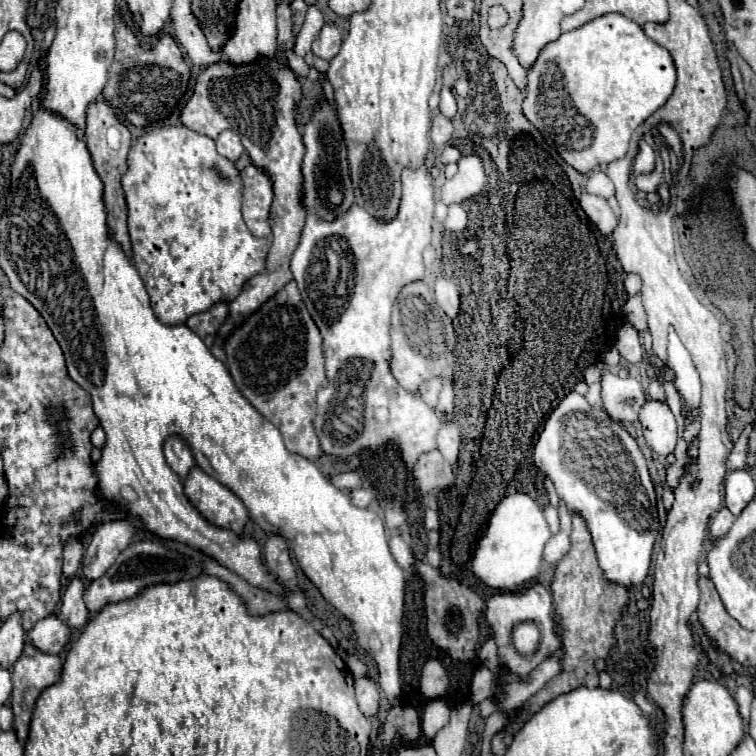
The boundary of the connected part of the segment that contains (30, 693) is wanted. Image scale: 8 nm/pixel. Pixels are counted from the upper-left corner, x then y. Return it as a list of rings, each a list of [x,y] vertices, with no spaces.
[[[26,644],[22,656],[18,658],[18,662],[14,664],[14,672],[12,672],[12,682],[14,682],[14,692],[12,692],[12,710],[14,710],[14,730],[18,734],[18,738],[24,742],[28,738],[28,728],[30,728],[30,720],[32,720],[32,712],[36,706],[36,700],[40,696],[40,692],[52,684],[56,684],[56,680],[60,680],[60,672],[62,672],[62,660],[58,654],[46,654],[40,652],[36,646]]]

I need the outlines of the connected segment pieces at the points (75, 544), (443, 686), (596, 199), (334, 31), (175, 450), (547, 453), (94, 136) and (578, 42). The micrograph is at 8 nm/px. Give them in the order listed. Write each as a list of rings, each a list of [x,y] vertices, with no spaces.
[[[70,536],[64,544],[64,576],[76,576],[78,570],[80,570],[80,562],[82,562],[82,554],[84,554],[84,548],[82,548],[82,542],[78,540],[78,536]]]
[[[438,660],[426,662],[426,666],[422,670],[420,688],[422,688],[422,694],[426,698],[440,698],[440,696],[446,694],[446,690],[448,690],[448,674],[446,674],[444,666]]]
[[[582,194],[580,198],[580,206],[586,212],[586,216],[592,220],[592,224],[596,224],[596,228],[600,228],[600,232],[604,236],[610,236],[616,230],[618,218],[614,216],[614,212],[610,210],[606,198],[600,196],[592,196],[592,194]]]
[[[324,26],[312,44],[312,52],[314,52],[314,56],[330,60],[340,52],[340,46],[342,46],[342,36],[340,36],[338,28]]]
[[[176,434],[168,436],[168,440],[164,442],[164,456],[170,468],[180,476],[180,480],[186,480],[188,472],[196,466],[192,450],[188,448],[188,442]]]
[[[570,392],[548,418],[534,450],[534,464],[548,478],[552,478],[556,492],[566,502],[568,510],[582,512],[594,540],[604,580],[610,584],[620,584],[624,588],[642,584],[648,576],[652,548],[660,524],[656,512],[656,494],[648,476],[646,460],[626,428],[618,422],[612,422],[600,408],[590,408],[584,396],[580,396],[578,392]]]
[[[96,100],[88,106],[88,116],[86,116],[86,144],[88,150],[92,154],[92,162],[96,172],[100,174],[102,182],[104,182],[104,202],[106,202],[106,210],[108,210],[108,226],[110,226],[110,234],[116,242],[122,244],[124,252],[130,256],[132,248],[130,248],[130,238],[128,238],[128,226],[126,226],[126,216],[128,216],[128,206],[126,206],[126,198],[124,198],[124,190],[122,190],[122,176],[128,170],[126,166],[126,156],[128,156],[128,148],[130,148],[130,130],[128,126],[116,116],[114,108],[104,102],[104,100]]]
[[[604,14],[572,32],[564,32],[540,52],[536,64],[528,72],[522,112],[542,138],[558,150],[566,164],[580,174],[588,174],[626,156],[632,132],[670,98],[674,84],[676,68],[670,54],[646,38],[644,30],[626,16]]]

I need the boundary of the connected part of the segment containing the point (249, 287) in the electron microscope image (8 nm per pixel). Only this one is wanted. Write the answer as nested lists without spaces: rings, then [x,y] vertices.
[[[260,58],[254,64],[246,66],[230,66],[226,62],[208,66],[204,72],[198,74],[194,82],[194,92],[184,104],[180,112],[180,122],[208,138],[216,138],[222,130],[234,130],[252,158],[256,168],[264,168],[268,176],[272,176],[274,200],[270,208],[270,228],[272,228],[272,246],[266,256],[266,270],[250,280],[244,282],[242,292],[238,298],[228,302],[228,318],[220,326],[218,336],[222,340],[228,338],[228,332],[242,324],[260,304],[268,302],[284,284],[292,280],[290,272],[290,258],[298,246],[300,232],[304,228],[306,210],[300,204],[300,188],[302,188],[302,174],[300,162],[304,156],[302,136],[294,122],[294,108],[300,100],[300,82],[296,74],[284,66],[280,68],[278,60]]]

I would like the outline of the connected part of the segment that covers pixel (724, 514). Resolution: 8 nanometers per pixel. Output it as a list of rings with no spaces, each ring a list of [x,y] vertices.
[[[722,508],[722,510],[720,510],[720,512],[714,516],[714,520],[712,520],[710,534],[712,534],[714,538],[720,538],[720,536],[724,536],[724,534],[730,530],[732,522],[734,522],[734,516],[732,516],[732,512],[730,512],[728,508]]]

